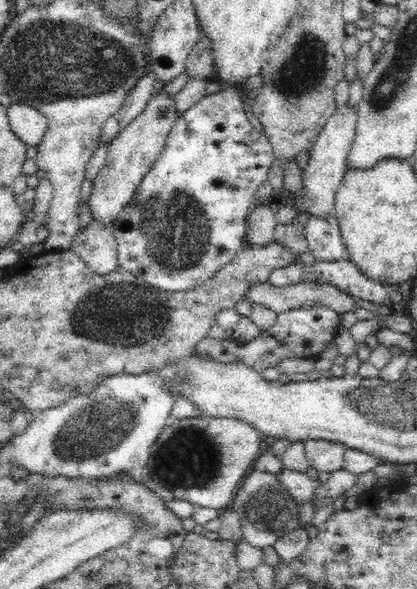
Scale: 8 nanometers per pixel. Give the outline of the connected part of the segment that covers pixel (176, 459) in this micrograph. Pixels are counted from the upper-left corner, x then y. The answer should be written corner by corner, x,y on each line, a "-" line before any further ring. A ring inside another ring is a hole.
200,414
178,419
171,416
151,445
145,468
147,474
163,488
171,491
175,499
188,501
193,506
205,509
226,510
230,508
238,486
260,458
263,437
259,429
237,417
207,417

